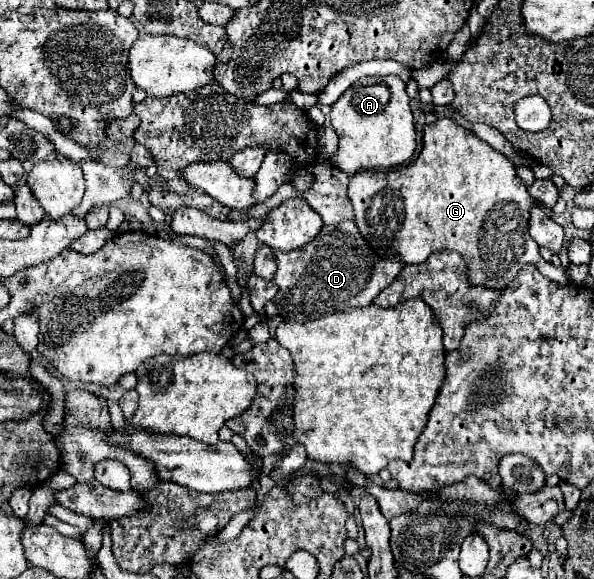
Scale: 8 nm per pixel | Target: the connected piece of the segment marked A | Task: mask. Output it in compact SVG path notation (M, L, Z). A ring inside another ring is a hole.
M396 75L358 79L332 105L330 121L338 133L338 151L328 157L328 163L344 171L348 177L368 169L386 171L390 167L404 165L416 151L410 97L406 93L406 83L396 79Z

